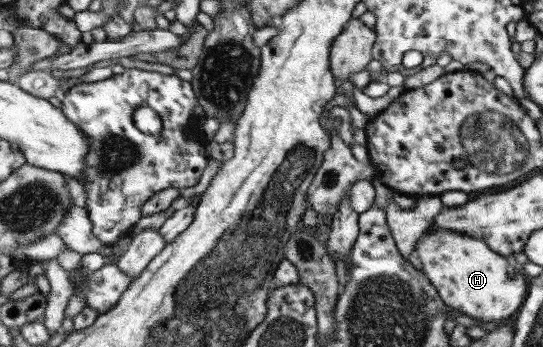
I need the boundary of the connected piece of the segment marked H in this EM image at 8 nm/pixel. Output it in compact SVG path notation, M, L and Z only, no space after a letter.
M433 226L432 231L425 230L418 237L413 253L418 254L423 275L444 305L478 320L487 329L514 315L526 297L527 277L510 259L493 253L480 239Z

